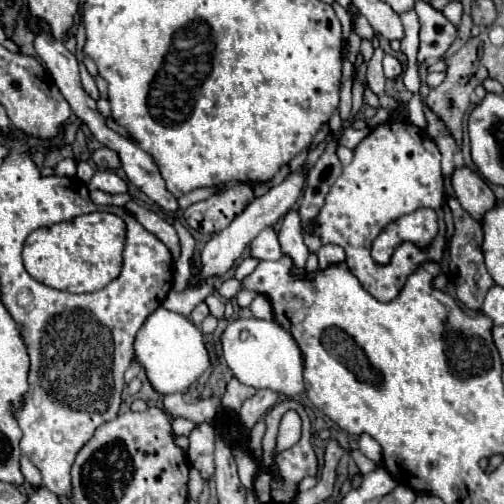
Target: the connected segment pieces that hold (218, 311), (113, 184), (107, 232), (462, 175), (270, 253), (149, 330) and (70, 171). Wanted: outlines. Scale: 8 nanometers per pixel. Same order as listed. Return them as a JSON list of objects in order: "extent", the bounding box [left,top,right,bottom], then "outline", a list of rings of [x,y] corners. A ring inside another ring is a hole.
[{"extent":[205,296,225,318],"outline":[[[207,296],[205,298],[205,304],[209,306],[209,312],[215,316],[215,318],[223,318],[223,310],[225,310],[225,304],[217,298],[217,296]]]},{"extent":[87,170,127,194],"outline":[[[97,170],[87,186],[89,186],[89,190],[103,190],[107,194],[127,192],[125,182],[115,172],[109,172],[109,170]]]},{"extent":[23,212,123,294],"outline":[[[93,212],[31,232],[23,248],[23,262],[27,272],[45,286],[77,294],[95,292],[119,276],[123,246],[123,220],[109,212]]]},{"extent":[451,168,497,222],"outline":[[[457,168],[451,176],[455,198],[459,204],[477,220],[481,222],[485,212],[497,206],[495,194],[487,186],[487,182],[469,168]]]},{"extent":[251,228,281,260],"outline":[[[265,228],[253,242],[251,242],[251,256],[257,260],[279,260],[281,246],[273,228]]]},{"extent":[133,306,209,396],"outline":[[[159,306],[153,314],[149,314],[145,324],[139,328],[133,350],[135,350],[133,360],[145,368],[145,374],[153,390],[163,396],[183,392],[209,368],[209,356],[199,328],[189,318],[171,312],[163,306]]]},{"extent":[55,158,75,176],"outline":[[[65,158],[55,166],[55,174],[57,176],[73,176],[75,174],[75,160],[73,158]]]}]

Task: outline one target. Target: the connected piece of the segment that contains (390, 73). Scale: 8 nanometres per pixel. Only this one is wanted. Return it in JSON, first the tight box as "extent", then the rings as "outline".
{"extent":[383,54,403,80],"outline":[[[391,54],[385,56],[385,60],[383,60],[383,68],[385,68],[385,78],[389,78],[389,80],[393,80],[393,78],[397,78],[397,76],[403,74],[403,66],[401,66],[401,62],[399,62],[395,56],[391,56]]]}

